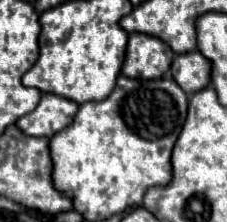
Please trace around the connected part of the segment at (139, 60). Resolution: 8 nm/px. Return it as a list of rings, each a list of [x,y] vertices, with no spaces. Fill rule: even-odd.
[[[132,33],[128,39],[122,73],[132,79],[160,79],[174,59],[168,43],[146,33]]]

